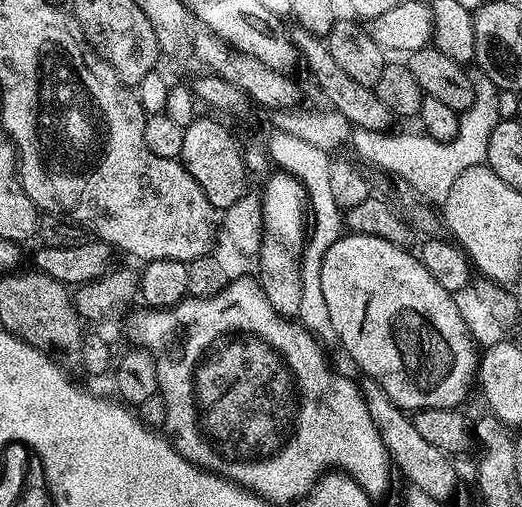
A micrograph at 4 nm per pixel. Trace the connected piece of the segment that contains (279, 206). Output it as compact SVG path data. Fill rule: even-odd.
M285 173L273 174L264 184L262 187L264 230L271 237L265 238L258 254L258 262L260 261L258 282L264 291L264 296L277 314L292 321L297 318L296 314L300 315L302 311L300 263L306 240L305 191L301 183ZM272 235L276 239L272 239Z

